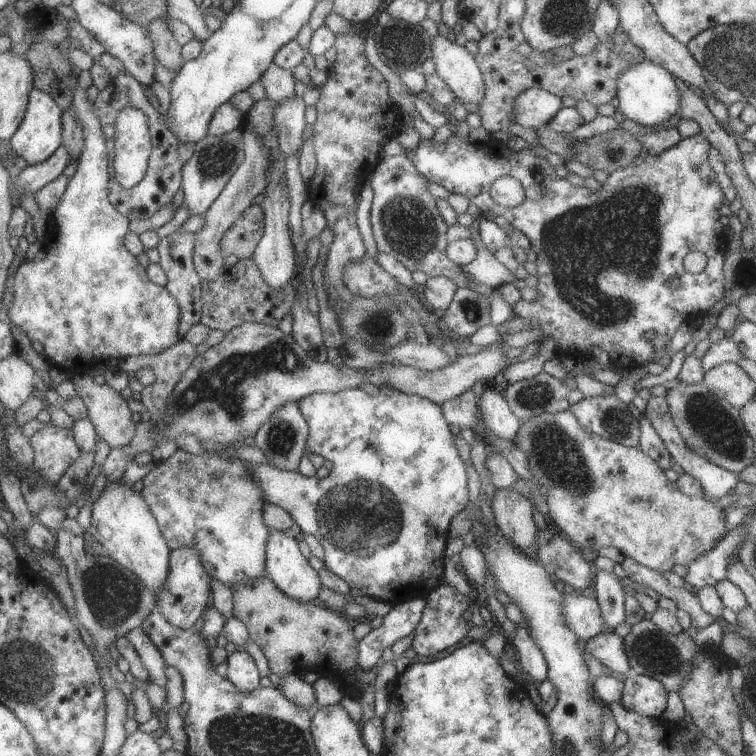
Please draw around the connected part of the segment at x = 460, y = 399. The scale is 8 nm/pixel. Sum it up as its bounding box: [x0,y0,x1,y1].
[439,389,477,430]

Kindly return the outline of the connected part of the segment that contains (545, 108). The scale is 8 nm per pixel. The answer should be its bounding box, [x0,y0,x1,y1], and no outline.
[513,89,561,131]

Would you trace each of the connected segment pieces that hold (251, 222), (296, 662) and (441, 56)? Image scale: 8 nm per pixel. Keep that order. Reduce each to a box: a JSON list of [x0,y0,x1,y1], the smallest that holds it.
[[221,205,265,259],[234,574,360,677],[430,35,483,104]]

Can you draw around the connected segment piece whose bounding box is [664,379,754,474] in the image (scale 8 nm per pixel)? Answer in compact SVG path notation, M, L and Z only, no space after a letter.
M675 379L671 388L665 390L664 399L675 428L679 431L685 446L733 474L738 474L753 464L753 439L745 432L737 407L727 404L719 396L711 394L705 384L683 384Z

